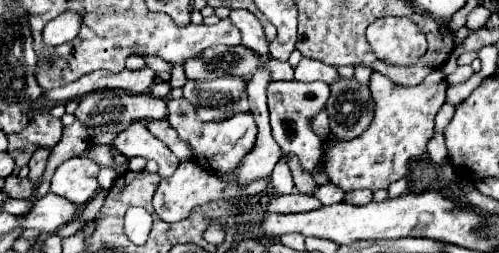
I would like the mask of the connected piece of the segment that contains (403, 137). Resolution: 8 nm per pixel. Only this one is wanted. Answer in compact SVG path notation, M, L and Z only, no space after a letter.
M372 72L369 83L374 120L368 130L350 142L324 142L322 166L330 182L340 186L344 192L360 188L376 192L404 178L408 162L426 152L426 142L434 132L434 116L444 104L444 94L448 88L448 82L440 72L432 72L414 88L396 86L380 72Z

